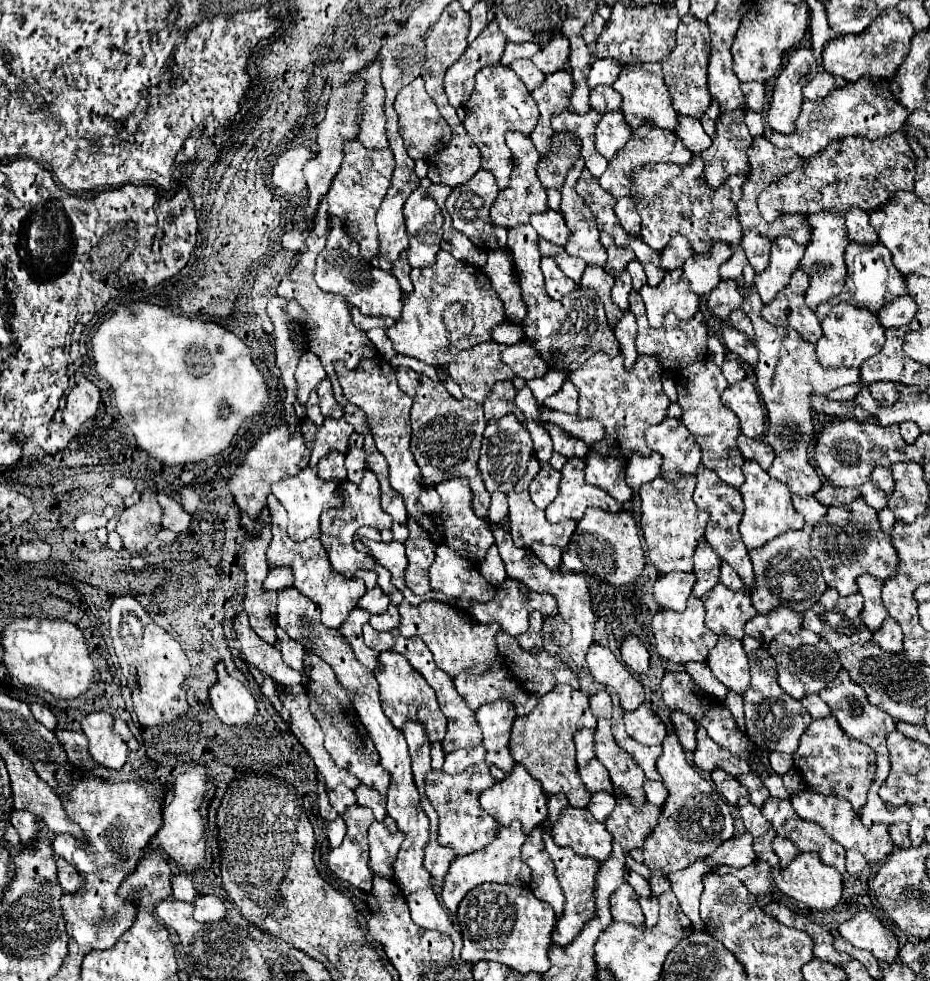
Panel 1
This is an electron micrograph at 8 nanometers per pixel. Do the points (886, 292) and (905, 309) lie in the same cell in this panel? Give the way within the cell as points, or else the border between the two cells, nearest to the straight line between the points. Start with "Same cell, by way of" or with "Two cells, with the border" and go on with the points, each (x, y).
Two cells, with the border (877, 314), (883, 307), (887, 307), (887, 305), (890, 305), (895, 299), (898, 299), (899, 297), (908, 294)

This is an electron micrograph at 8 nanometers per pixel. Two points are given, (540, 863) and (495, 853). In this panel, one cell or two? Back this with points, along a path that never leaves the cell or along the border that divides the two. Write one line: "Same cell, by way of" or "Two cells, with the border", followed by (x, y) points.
Two cells, with the border (527, 885), (530, 883), (531, 870), (529, 865), (527, 865), (527, 863), (525, 863), (525, 860), (522, 858), (521, 847), (527, 842), (528, 836)

